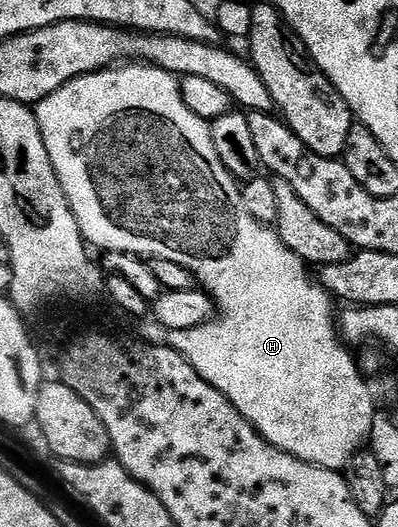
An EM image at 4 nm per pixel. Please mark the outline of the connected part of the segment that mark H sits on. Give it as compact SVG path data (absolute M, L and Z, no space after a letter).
M115 64L105 70L96 70L94 74L83 74L65 84L57 92L45 96L34 107L35 119L41 128L41 136L45 140L45 148L49 152L49 160L53 160L53 168L59 177L61 188L71 205L73 216L77 220L79 230L83 233L83 241L88 247L99 249L99 252L112 250L126 254L147 255L151 258L173 260L173 264L181 264L194 274L198 285L210 294L215 301L218 317L210 323L211 338L195 338L199 336L183 336L177 349L186 358L202 378L217 392L221 392L249 420L252 428L269 444L297 456L314 466L329 468L340 472L346 471L349 460L359 450L368 445L373 420L377 413L375 398L367 387L364 371L357 358L345 345L337 329L337 310L331 307L332 295L328 294L314 277L311 278L308 267L281 241L274 229L262 226L243 212L243 199L236 178L221 164L221 156L217 156L217 148L213 148L213 136L209 123L201 116L189 112L185 108L185 100L179 91L180 79L176 75L165 72L156 66L146 64Z

